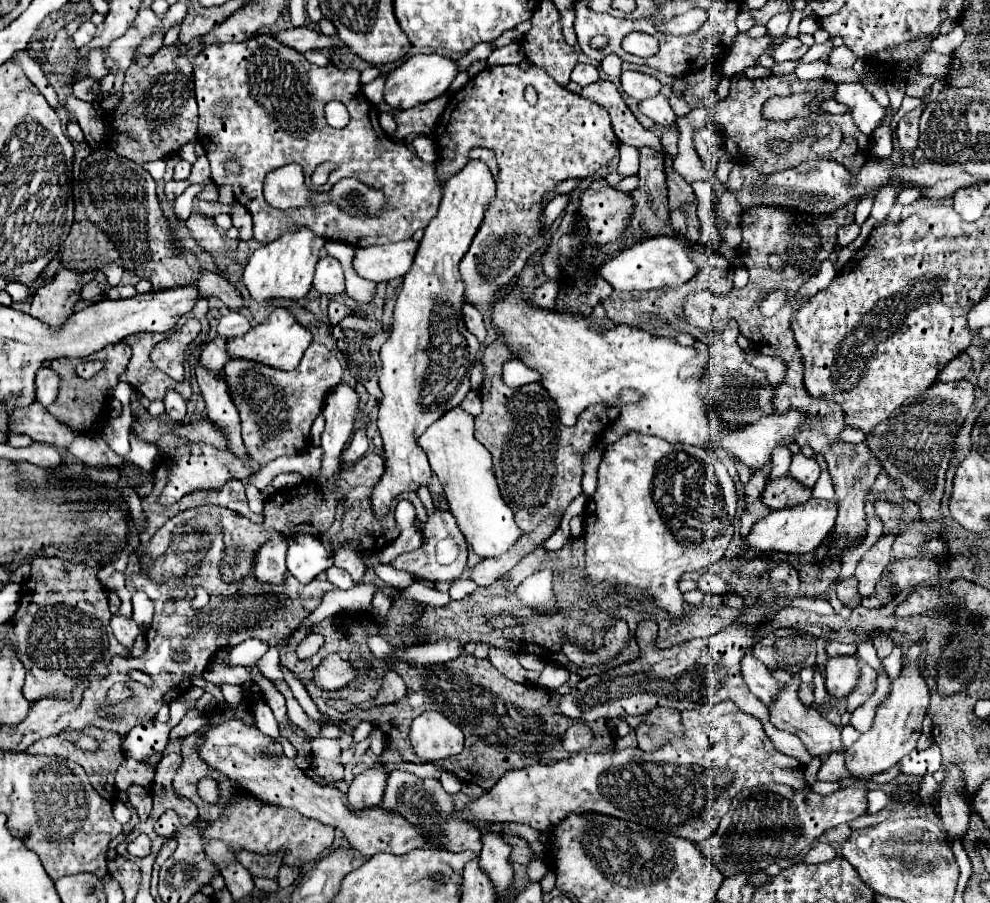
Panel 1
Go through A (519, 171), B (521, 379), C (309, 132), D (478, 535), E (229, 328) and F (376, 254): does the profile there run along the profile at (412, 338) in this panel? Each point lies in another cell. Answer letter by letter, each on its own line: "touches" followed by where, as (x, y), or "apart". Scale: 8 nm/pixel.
A: touches (472, 241)
B: apart
C: touches (437, 208)
D: touches (424, 431)
E: apart
F: touches (413, 260)

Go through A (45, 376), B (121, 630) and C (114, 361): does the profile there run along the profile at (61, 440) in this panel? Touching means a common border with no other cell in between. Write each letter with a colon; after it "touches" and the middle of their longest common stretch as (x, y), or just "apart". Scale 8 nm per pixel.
A: touches (41, 403)
B: apart
C: touches (62, 420)

